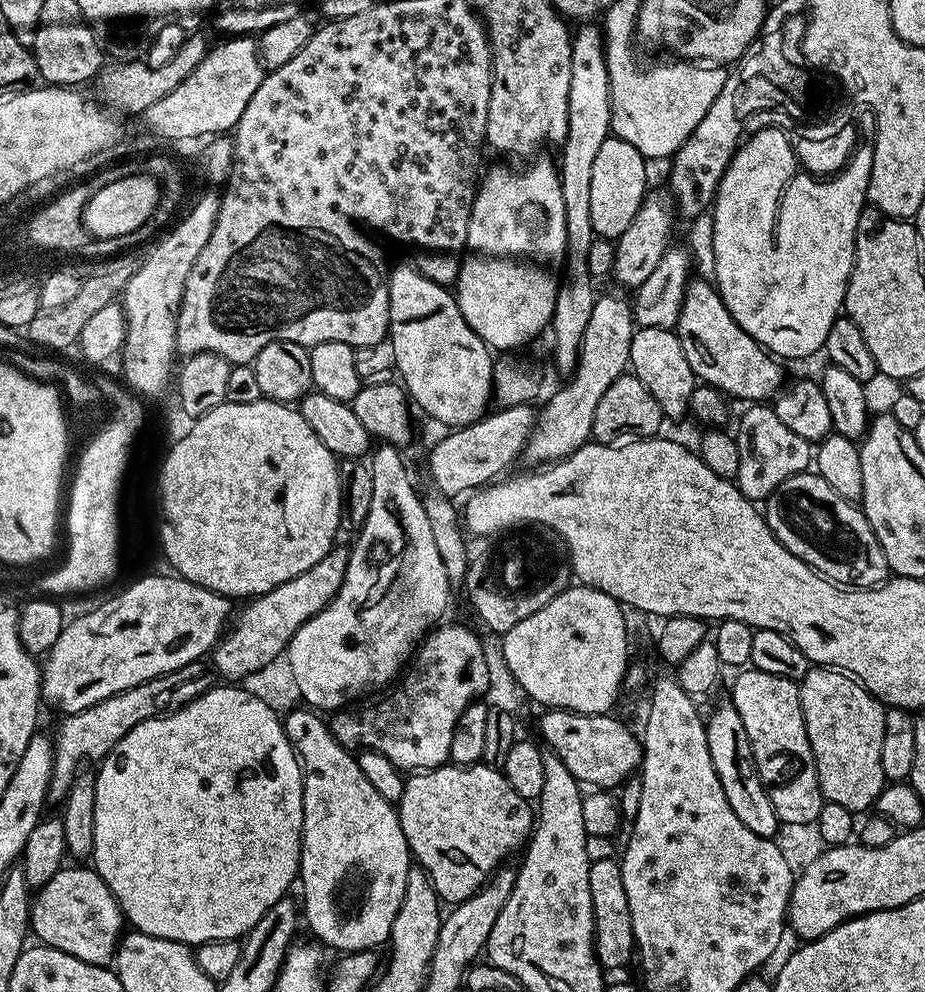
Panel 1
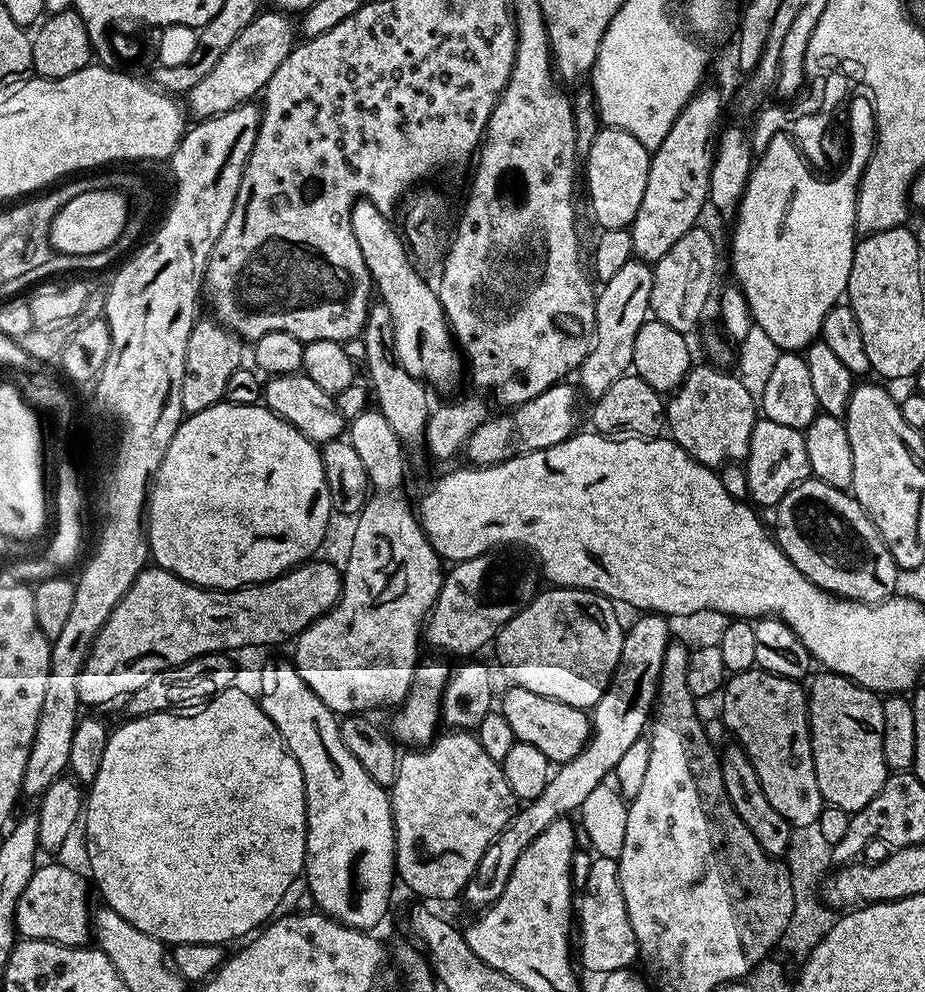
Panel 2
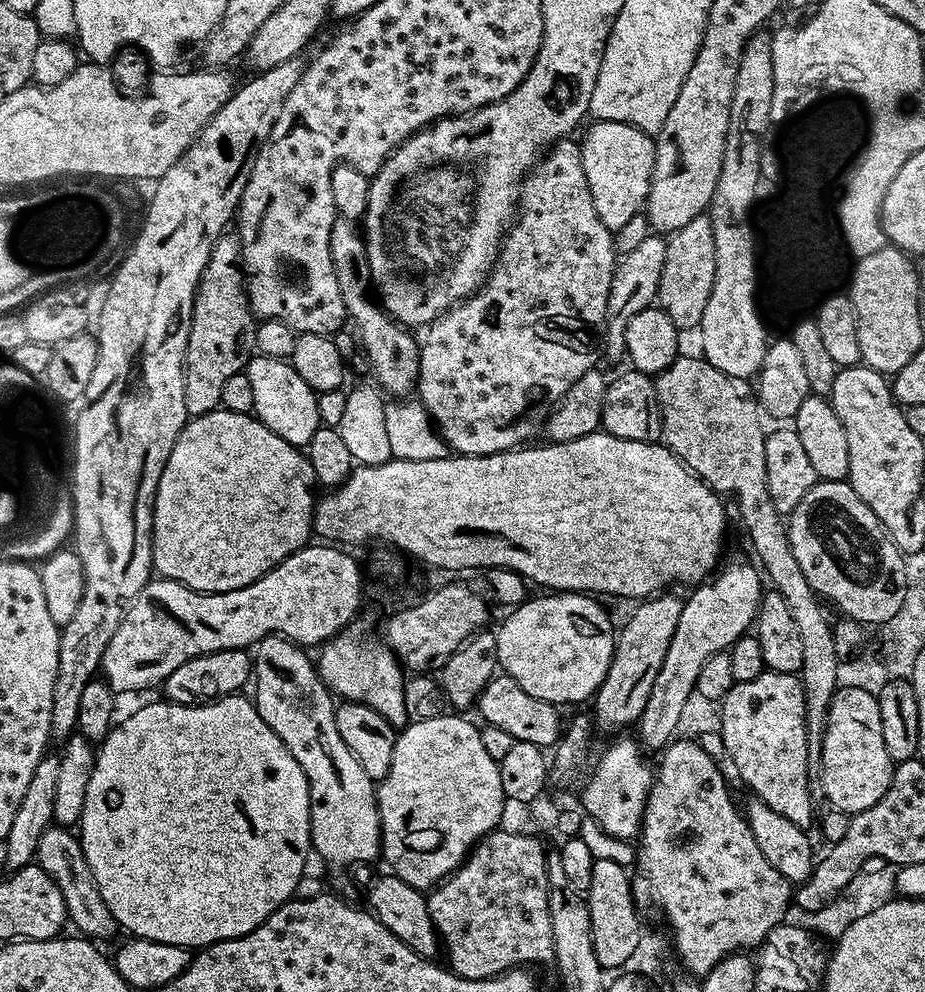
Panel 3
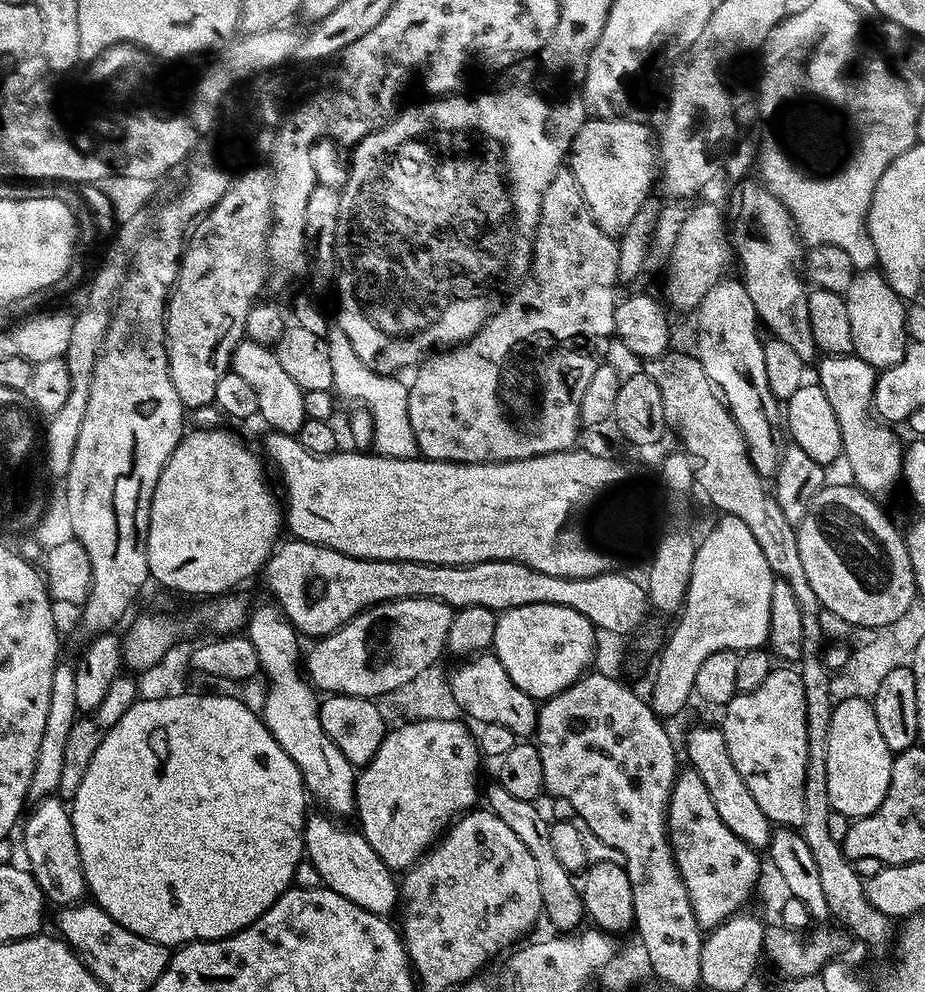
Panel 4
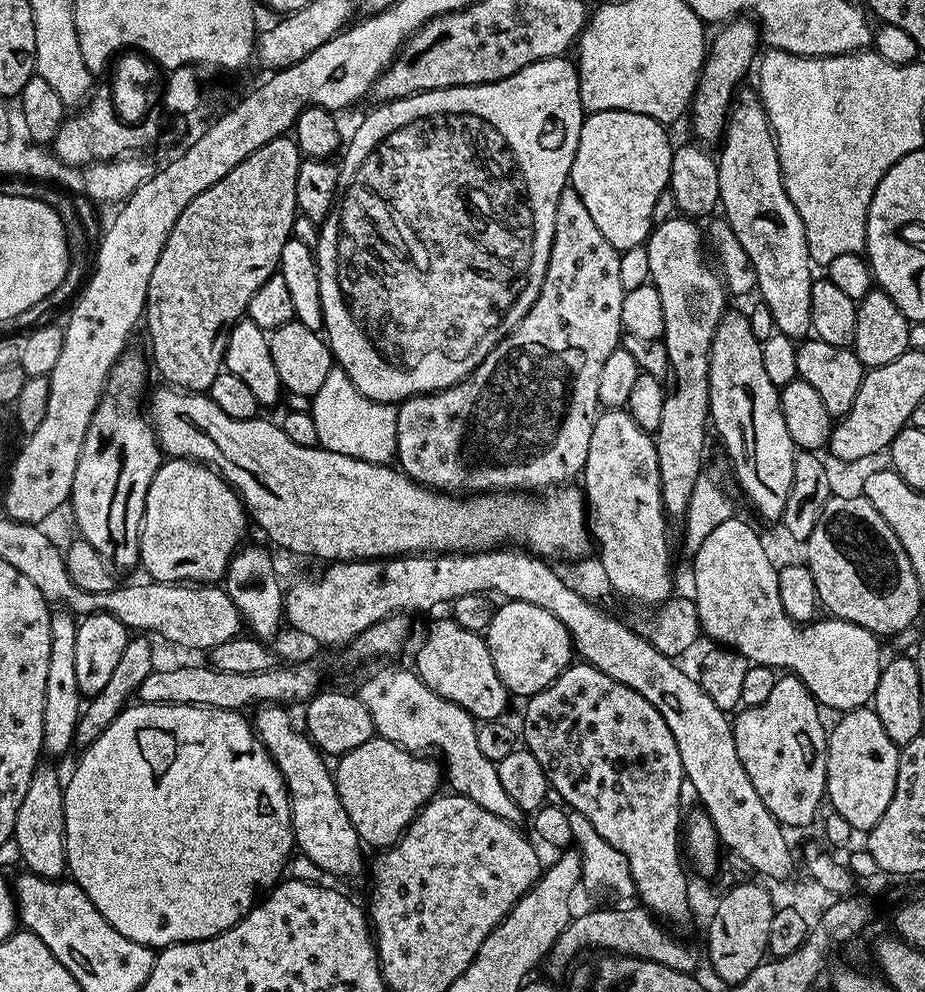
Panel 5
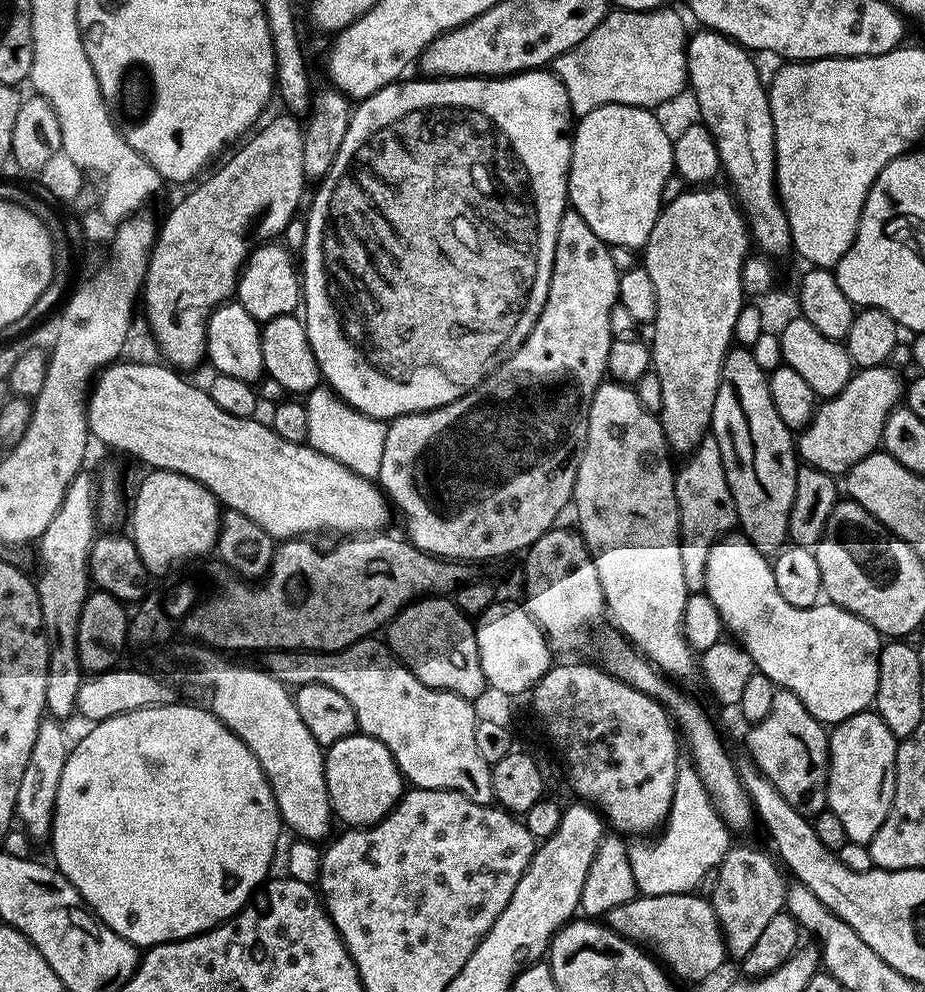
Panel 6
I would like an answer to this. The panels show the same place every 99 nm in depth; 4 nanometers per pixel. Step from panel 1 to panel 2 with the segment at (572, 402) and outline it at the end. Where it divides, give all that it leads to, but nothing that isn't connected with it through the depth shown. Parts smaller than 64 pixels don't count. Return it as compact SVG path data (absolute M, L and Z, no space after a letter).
M633 259L626 262L614 274L614 278L603 281L596 294L596 336L592 339L590 354L579 366L578 388L589 398L606 394L618 378L629 375L634 358L634 338L642 330L644 321L650 316L650 286L652 285L652 268L649 263Z

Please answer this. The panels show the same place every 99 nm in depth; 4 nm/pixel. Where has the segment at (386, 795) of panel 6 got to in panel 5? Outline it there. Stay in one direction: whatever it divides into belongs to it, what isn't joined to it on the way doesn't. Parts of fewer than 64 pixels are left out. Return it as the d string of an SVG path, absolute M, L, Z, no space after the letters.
M375 735L370 742L362 742L362 746L335 761L336 793L346 810L346 818L354 822L354 830L367 847L369 844L375 850L383 850L397 844L413 818L437 795L442 768L432 760L435 759L408 752Z

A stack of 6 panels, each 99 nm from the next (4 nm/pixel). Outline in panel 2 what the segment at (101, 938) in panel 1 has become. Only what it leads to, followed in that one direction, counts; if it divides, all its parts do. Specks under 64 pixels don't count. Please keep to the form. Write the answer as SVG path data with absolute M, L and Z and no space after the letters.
M41 863L18 898L17 933L26 940L53 940L55 944L71 948L87 945L92 930L92 912L88 908L90 884L85 880L64 864Z

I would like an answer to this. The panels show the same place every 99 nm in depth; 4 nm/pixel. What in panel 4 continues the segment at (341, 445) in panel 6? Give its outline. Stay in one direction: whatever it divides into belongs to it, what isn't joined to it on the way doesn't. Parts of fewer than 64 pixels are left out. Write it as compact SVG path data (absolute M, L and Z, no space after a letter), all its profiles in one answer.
M338 322L329 325L325 339L330 350L330 366L334 367L333 391L338 396L340 394L344 398L360 401L357 403L370 413L373 422L373 451L377 455L396 457L399 460L415 459L418 453L408 414L408 384L400 382L399 377L382 375L366 366L350 336Z

